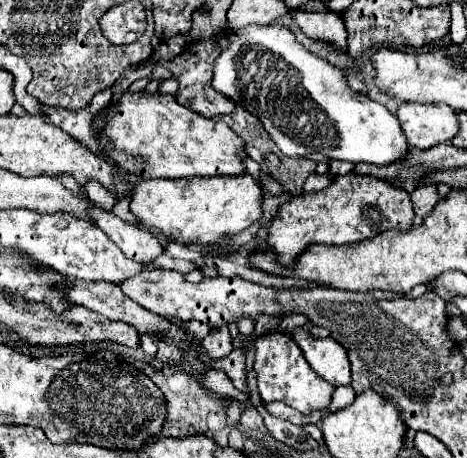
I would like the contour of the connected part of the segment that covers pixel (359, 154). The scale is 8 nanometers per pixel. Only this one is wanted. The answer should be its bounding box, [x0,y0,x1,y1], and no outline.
[212,25,410,167]

